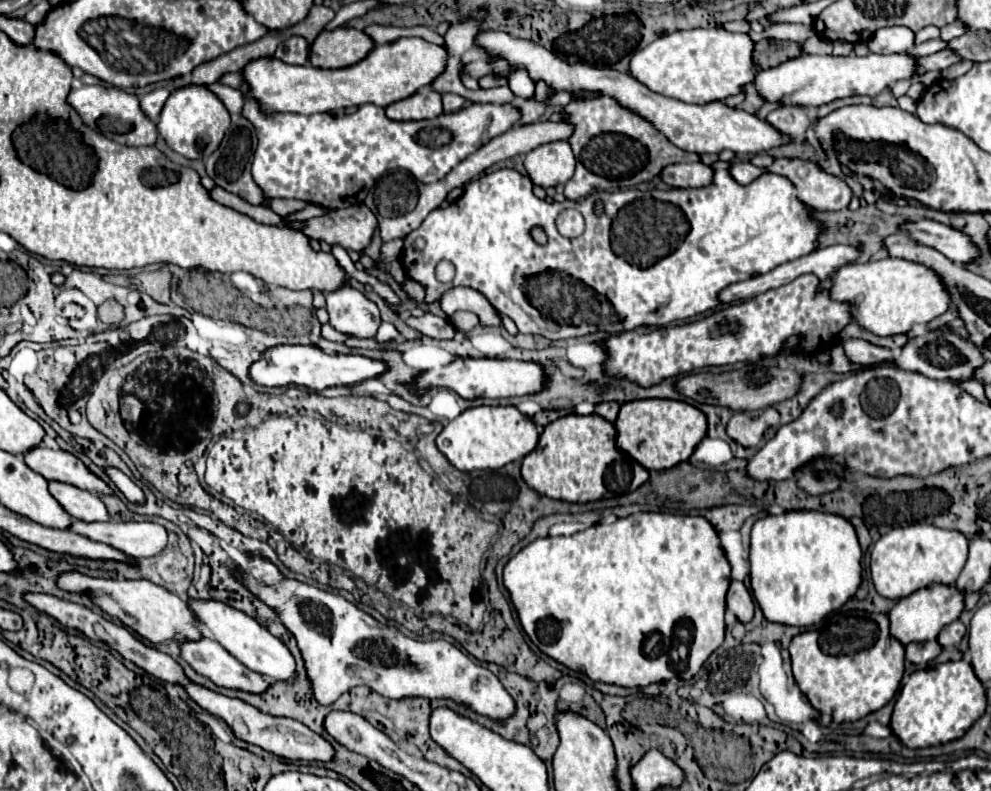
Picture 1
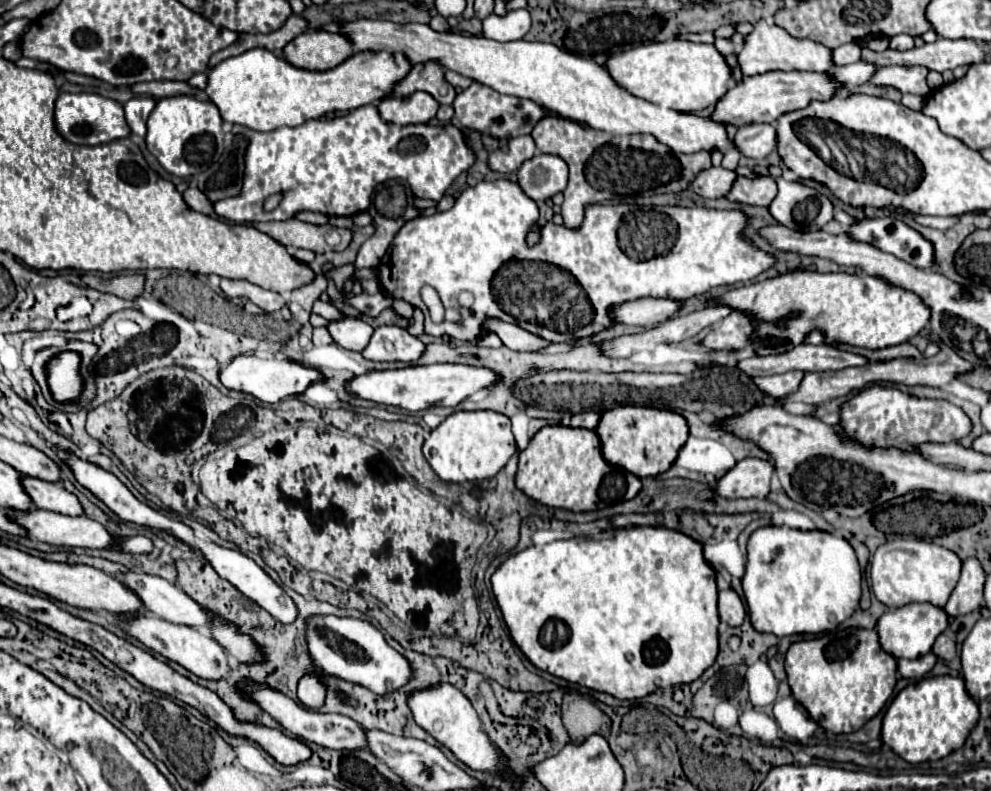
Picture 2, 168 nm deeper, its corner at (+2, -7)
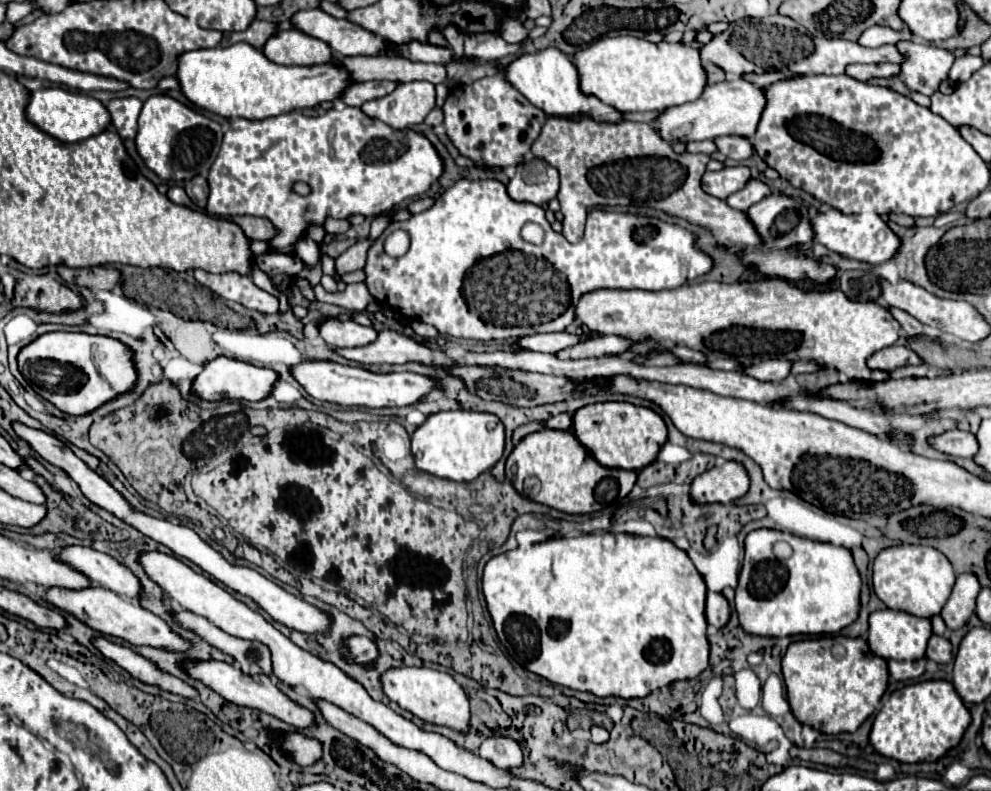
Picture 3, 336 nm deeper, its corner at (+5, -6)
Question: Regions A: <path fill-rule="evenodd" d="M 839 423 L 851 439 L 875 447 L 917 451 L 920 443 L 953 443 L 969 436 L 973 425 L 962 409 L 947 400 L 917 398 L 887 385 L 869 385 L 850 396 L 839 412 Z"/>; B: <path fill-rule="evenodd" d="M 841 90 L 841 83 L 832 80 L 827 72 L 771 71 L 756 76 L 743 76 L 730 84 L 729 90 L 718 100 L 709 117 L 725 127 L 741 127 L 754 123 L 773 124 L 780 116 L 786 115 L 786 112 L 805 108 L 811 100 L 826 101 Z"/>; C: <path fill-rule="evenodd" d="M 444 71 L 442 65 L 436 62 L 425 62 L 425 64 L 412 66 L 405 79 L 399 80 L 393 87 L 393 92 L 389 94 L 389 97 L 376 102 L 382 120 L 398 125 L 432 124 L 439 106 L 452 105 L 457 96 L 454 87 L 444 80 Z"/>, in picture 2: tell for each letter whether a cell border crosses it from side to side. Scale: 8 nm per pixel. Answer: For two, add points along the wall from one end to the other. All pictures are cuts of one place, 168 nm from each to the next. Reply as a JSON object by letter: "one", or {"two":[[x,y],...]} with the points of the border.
{"A":"one","B":"one","C":{"two":[[389,97],[408,95],[413,91],[423,90],[427,91],[441,104]]}}

